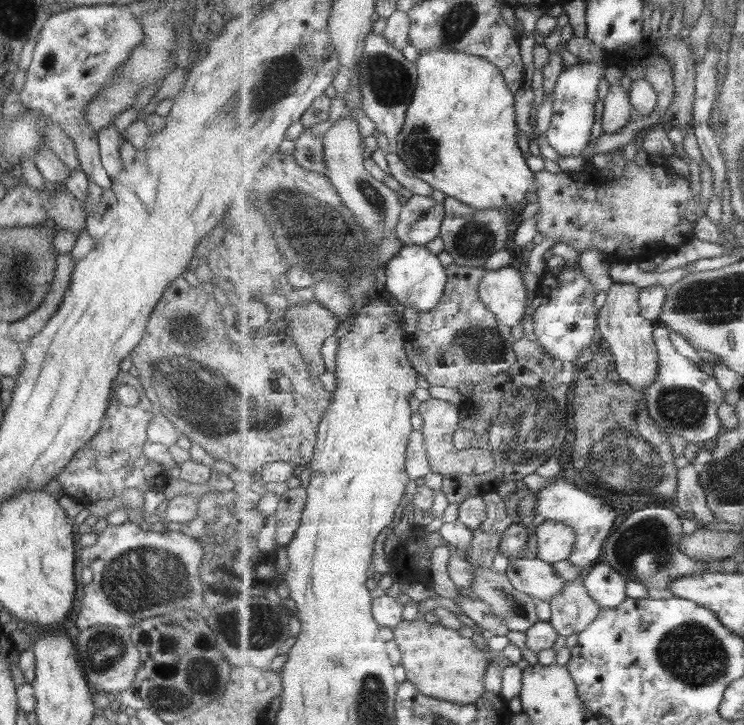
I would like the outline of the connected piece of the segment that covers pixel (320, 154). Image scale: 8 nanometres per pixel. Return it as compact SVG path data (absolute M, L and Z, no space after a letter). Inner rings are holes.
M304 128L295 140L294 160L305 170L328 176L326 146L323 134L318 135L310 128Z

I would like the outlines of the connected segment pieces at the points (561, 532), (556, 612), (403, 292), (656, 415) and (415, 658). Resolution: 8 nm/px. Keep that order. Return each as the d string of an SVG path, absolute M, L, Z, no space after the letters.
M549 519L539 525L536 536L537 547L534 555L549 564L568 560L578 538L572 526Z
M584 575L579 576L549 601L551 624L561 636L581 634L602 611L602 606L592 598L584 584Z
M405 245L404 248L386 264L386 289L399 303L399 307L414 308L421 313L435 309L445 294L448 275L445 266L435 254L425 246Z
M658 324L654 330L655 343L658 346L659 376L645 391L650 416L669 435L677 434L694 444L702 444L705 440L713 440L719 434L721 426L718 408L725 403L725 392L717 384L717 380L707 372L699 370L699 364L681 356L669 334L671 329Z
M425 618L403 619L393 634L401 651L400 663L405 668L407 680L424 695L466 705L477 702L486 693L486 672L491 660L472 639L461 636L457 630L427 622Z

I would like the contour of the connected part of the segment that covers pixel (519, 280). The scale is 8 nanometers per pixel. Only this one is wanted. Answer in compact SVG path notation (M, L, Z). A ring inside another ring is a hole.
M499 268L488 270L479 284L479 297L491 312L498 316L499 324L513 327L521 325L527 299L531 296L523 284L522 270Z

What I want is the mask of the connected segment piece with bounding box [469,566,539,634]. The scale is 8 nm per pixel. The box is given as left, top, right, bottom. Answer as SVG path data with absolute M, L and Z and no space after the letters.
M484 566L474 567L476 581L469 589L478 595L480 601L491 604L494 613L501 617L511 630L526 634L539 621L537 600L513 586L507 574L492 572Z

